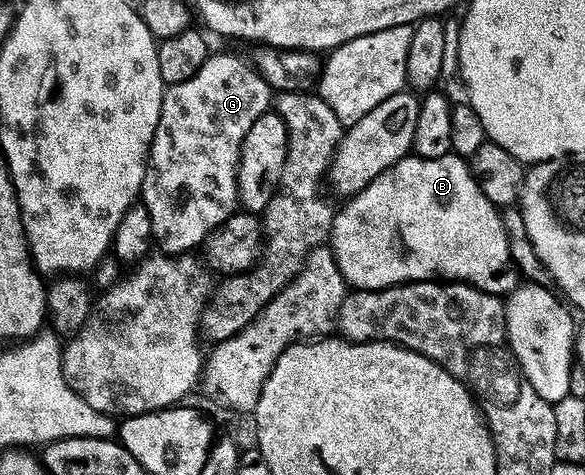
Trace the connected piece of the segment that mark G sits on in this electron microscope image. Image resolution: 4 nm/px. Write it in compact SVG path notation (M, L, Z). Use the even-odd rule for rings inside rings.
M219 53L211 55L207 62L200 67L192 78L185 79L184 82L170 86L164 92L163 106L161 107L161 123L157 127L157 135L151 144L151 159L147 163L147 174L145 175L145 183L143 184L143 196L141 203L149 211L149 215L153 219L153 241L157 246L160 245L162 252L167 255L187 255L195 248L202 246L212 233L216 233L226 221L230 221L240 208L239 204L239 164L241 163L241 147L245 143L245 135L249 135L253 123L257 123L257 119L261 119L261 115L265 115L273 105L273 90L269 83L265 83L265 79L259 74L258 69L250 60L242 61L239 57L234 57L231 53Z

